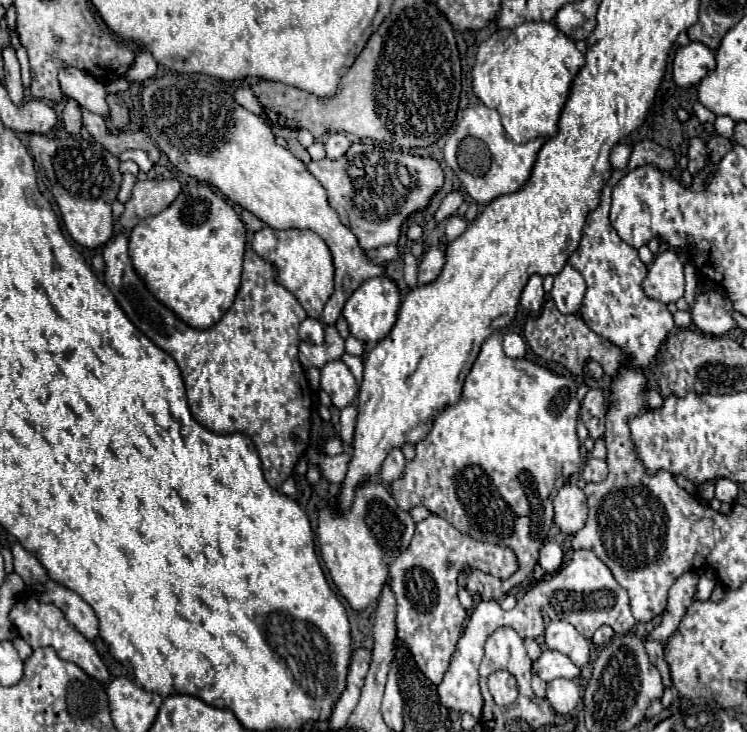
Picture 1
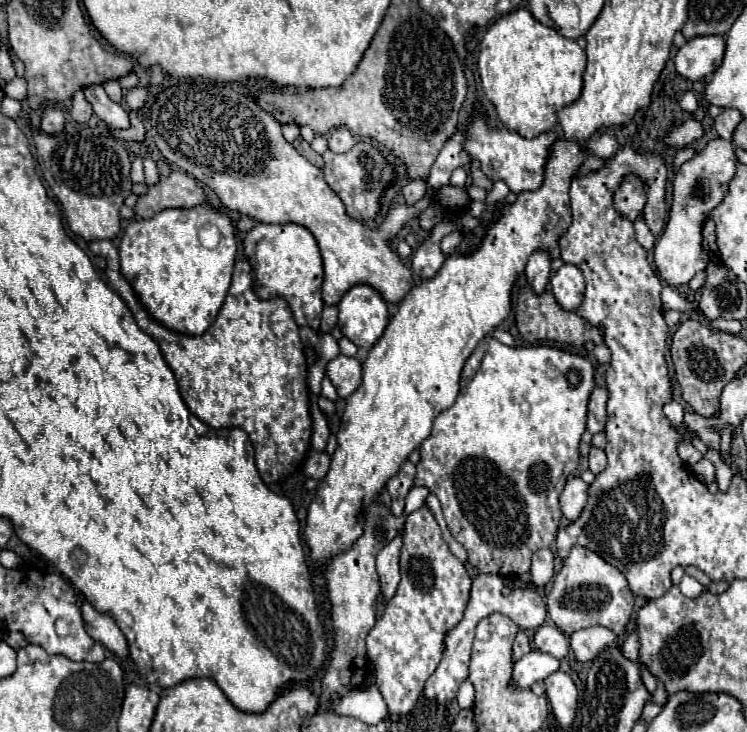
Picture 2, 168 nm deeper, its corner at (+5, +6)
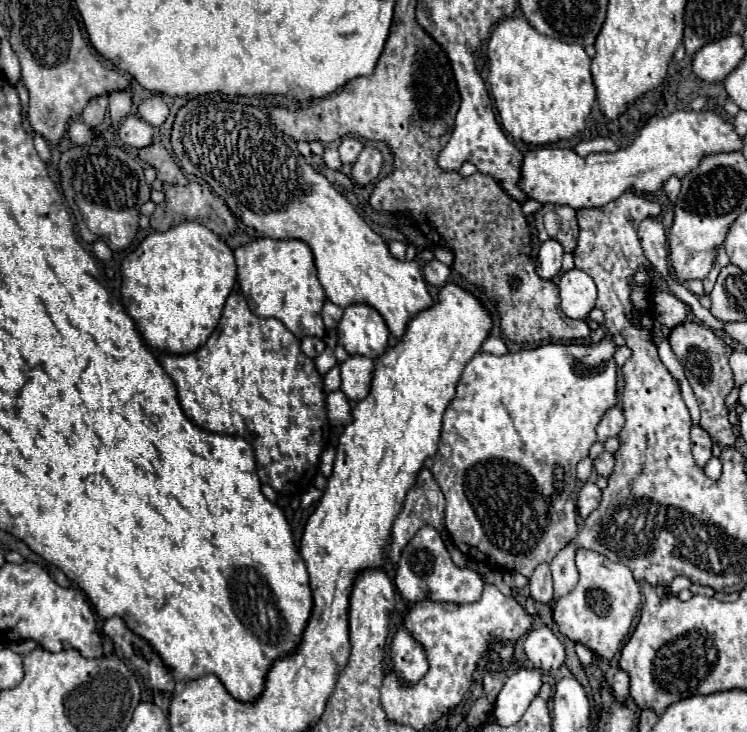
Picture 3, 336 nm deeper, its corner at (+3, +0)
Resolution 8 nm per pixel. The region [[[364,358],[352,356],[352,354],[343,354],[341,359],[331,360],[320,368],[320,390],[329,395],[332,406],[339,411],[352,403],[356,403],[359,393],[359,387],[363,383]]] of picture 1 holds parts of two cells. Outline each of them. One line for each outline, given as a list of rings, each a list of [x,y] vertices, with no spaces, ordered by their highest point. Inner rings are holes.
[[[346,353],[343,354],[340,360],[343,360],[343,363],[349,367],[349,371],[353,373],[353,376],[358,382],[358,385],[363,383],[363,374],[364,374],[364,358],[352,356],[352,354]]]
[[[331,360],[320,368],[320,390],[329,395],[332,406],[339,411],[356,403],[359,387],[343,360]]]

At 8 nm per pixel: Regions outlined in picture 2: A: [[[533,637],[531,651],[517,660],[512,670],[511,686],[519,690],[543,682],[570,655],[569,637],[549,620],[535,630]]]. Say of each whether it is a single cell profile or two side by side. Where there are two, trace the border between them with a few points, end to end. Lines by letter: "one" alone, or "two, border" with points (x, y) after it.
A: two, border (532, 648), (534, 647), (549, 653), (559, 661)

